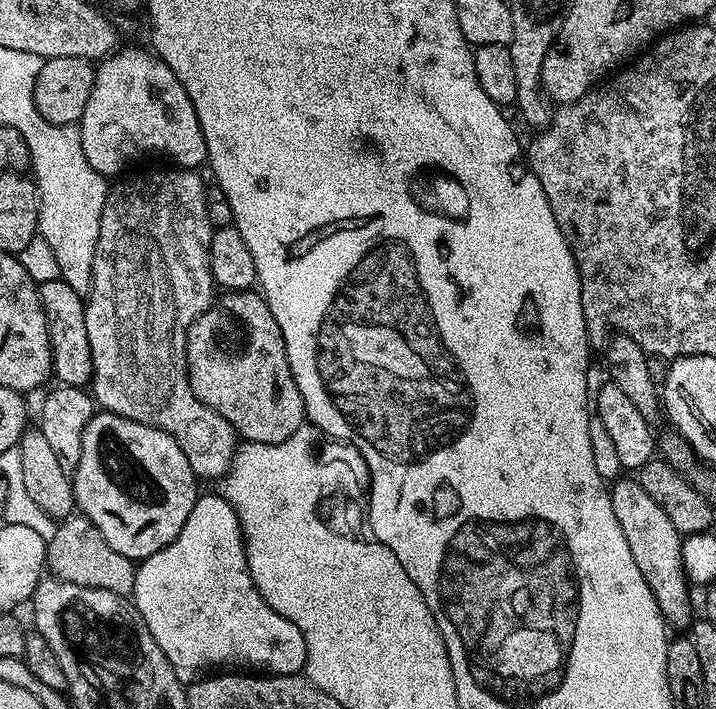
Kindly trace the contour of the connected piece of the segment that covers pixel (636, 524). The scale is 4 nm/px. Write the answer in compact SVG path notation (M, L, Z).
M617 479L611 485L610 495L614 506L614 518L618 518L618 526L622 526L622 534L626 534L626 543L630 546L632 564L638 566L640 578L646 582L649 593L658 602L658 610L662 614L665 625L672 630L687 629L694 619L694 613L692 613L692 596L688 593L690 581L683 566L683 539L680 532L674 530L674 522L666 518L662 506L658 506L658 502L654 502L654 498L650 498L650 494L642 490L639 479L624 479Z

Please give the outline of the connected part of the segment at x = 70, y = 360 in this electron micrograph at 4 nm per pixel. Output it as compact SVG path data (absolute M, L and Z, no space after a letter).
M53 276L44 283L41 281L38 287L51 338L53 375L60 384L85 387L92 379L93 370L89 339L86 335L85 301L72 286L58 276Z

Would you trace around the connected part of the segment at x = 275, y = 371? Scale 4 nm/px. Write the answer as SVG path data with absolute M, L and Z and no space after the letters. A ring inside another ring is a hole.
M225 291L220 295L213 299L212 305L193 322L188 331L186 362L190 386L203 404L230 422L241 441L249 444L286 442L290 434L305 427L306 413L302 394L294 382L294 374L286 358L282 330L278 330L278 322L274 322L274 314L270 314L270 306L259 291Z

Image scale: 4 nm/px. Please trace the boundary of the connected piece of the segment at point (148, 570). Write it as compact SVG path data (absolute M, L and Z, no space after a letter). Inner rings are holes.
M213 494L213 496L197 495L194 510L190 510L190 518L186 518L186 526L182 526L178 538L174 538L174 542L170 542L154 555L139 561L131 599L142 614L150 634L154 634L154 642L158 642L158 646L162 646L162 654L166 654L174 674L178 674L181 684L185 686L195 684L197 680L215 673L217 670L243 670L248 674L271 674L274 676L294 676L303 673L306 662L306 638L302 638L302 630L298 630L298 626L294 626L294 622L290 622L290 618L282 618L282 614L278 614L278 610L271 608L262 598L262 594L258 594L258 590L248 573L244 535L240 529L238 514L234 514L230 502L226 502L224 497L219 494Z

